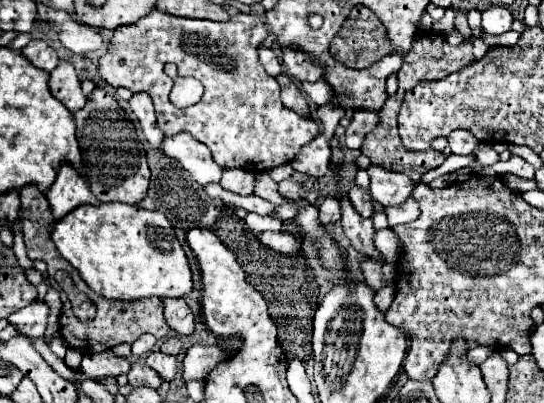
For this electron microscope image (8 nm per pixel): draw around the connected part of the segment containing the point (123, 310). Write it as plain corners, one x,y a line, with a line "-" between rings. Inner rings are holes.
66,267
66,269
70,271
74,285
80,291
84,291
98,307
96,317
88,319
88,321
80,321
78,329
60,329
62,337
66,339
66,343
70,347
76,347
76,349
84,351
86,355
92,355
92,353
106,351
106,349
120,345
120,343
134,343
142,333
152,333
156,339
170,335
170,327
166,325
166,319
162,315
162,301
158,297
152,297
152,299
148,297
146,301
106,301
106,297
102,297
100,293
94,293
88,287
77,270
72,267

